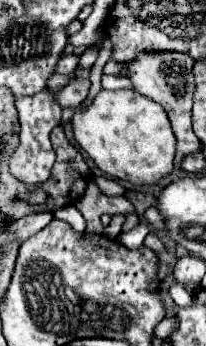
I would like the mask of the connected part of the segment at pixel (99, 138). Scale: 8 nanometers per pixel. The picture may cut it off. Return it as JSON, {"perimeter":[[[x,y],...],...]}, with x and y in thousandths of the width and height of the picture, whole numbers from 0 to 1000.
{"perimeter":[[[485,260],[476,277],[456,283],[456,295],[417,318],[369,312],[369,329],[350,341],[350,370],[359,370],[359,399],[427,439],[427,451],[456,462],[456,474],[544,514],[612,520],[650,538],[748,538],[796,509],[845,497],[835,462],[845,462],[845,439],[854,439],[854,405],[845,405],[825,347],[806,335],[806,324],[748,289],[689,277],[680,266]]]}

